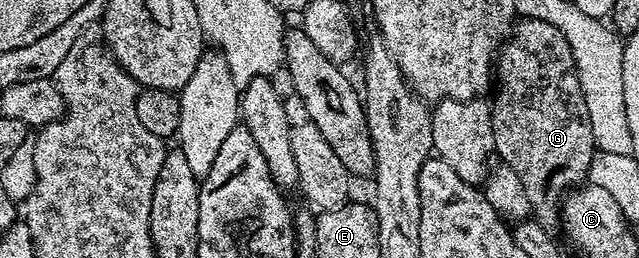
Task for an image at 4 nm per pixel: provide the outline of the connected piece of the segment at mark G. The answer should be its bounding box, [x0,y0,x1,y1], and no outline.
[490,17,596,230]

